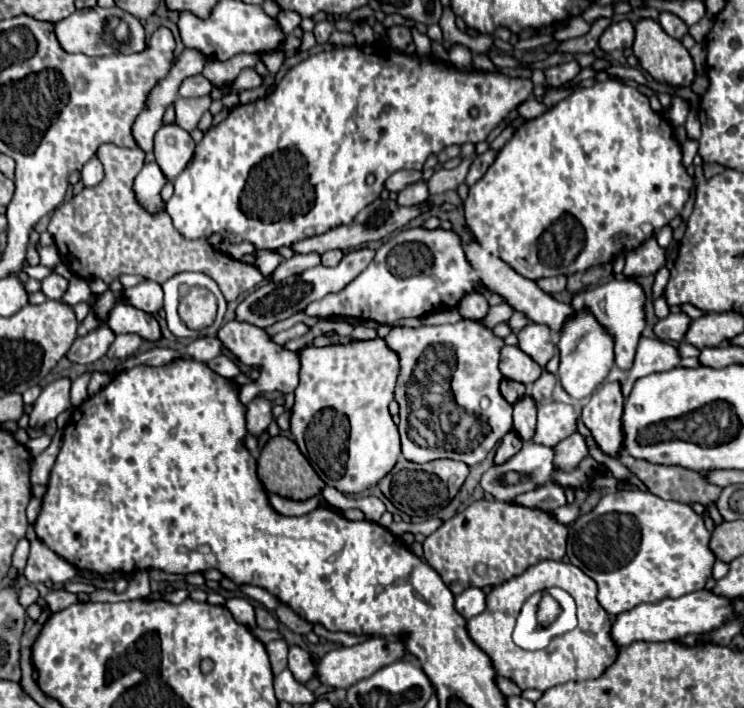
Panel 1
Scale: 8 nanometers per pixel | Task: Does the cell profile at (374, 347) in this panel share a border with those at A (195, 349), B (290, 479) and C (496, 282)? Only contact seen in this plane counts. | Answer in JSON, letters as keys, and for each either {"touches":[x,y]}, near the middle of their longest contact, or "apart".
{"A":"apart","B":{"touches":[308,462]},"C":"apart"}

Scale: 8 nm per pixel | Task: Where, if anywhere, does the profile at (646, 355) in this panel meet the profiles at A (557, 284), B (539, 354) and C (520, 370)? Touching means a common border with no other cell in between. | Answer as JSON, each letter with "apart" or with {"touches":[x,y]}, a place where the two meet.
{"A":"apart","B":"apart","C":"apart"}

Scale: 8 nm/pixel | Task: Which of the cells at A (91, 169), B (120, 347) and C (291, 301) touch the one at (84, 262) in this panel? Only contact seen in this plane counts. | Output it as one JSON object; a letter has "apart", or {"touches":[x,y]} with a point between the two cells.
{"A":{"touches":[103,171]},"B":"apart","C":{"touches":[251,290]}}

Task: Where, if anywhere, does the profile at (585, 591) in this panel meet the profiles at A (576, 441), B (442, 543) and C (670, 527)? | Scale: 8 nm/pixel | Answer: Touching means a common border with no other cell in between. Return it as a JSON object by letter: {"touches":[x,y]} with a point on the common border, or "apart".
{"A":"apart","B":{"touches":[526,569]},"C":{"touches":[596,588]}}

